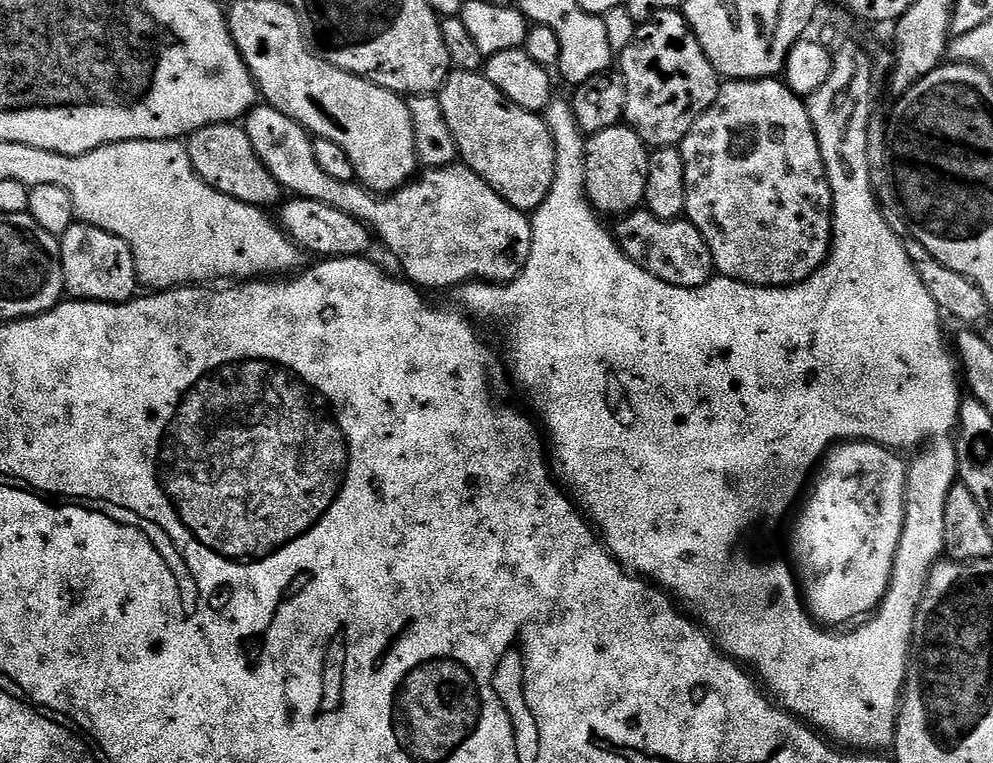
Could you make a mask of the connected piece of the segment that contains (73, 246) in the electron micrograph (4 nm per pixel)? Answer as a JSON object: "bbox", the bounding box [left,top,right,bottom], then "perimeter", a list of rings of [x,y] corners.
{"bbox":[58,222,138,304],"perimeter":[[[77,222],[72,224],[70,230],[66,230],[66,234],[62,234],[58,239],[64,275],[64,291],[71,299],[103,304],[125,304],[137,295],[138,281],[134,254],[130,246],[122,242],[122,238],[106,230],[98,230],[98,226]]]}

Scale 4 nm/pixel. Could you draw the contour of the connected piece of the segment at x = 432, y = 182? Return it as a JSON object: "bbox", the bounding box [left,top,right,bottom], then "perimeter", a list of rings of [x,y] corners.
{"bbox":[242,102,532,290],"perimeter":[[[264,102],[252,109],[242,121],[244,133],[250,138],[250,146],[254,146],[254,150],[258,154],[260,161],[266,166],[266,170],[270,170],[270,174],[279,182],[281,189],[285,193],[291,194],[293,197],[301,196],[302,198],[310,198],[314,202],[326,202],[326,206],[334,206],[338,210],[342,210],[346,214],[350,214],[354,218],[358,218],[363,224],[367,224],[373,233],[392,251],[394,259],[400,263],[400,268],[405,272],[403,275],[415,287],[421,290],[427,288],[452,288],[463,286],[469,282],[495,282],[498,284],[509,284],[515,280],[521,272],[524,271],[526,262],[528,261],[528,245],[532,243],[532,222],[527,212],[519,212],[514,206],[510,206],[510,202],[506,202],[498,193],[488,185],[482,178],[478,178],[478,174],[474,174],[474,170],[470,170],[462,162],[457,162],[446,166],[445,168],[434,168],[425,171],[423,174],[417,175],[415,179],[404,185],[397,192],[391,193],[387,198],[381,198],[379,195],[373,194],[359,182],[334,182],[334,178],[329,178],[322,170],[322,166],[318,166],[318,161],[314,159],[314,146],[312,145],[313,137],[297,120],[291,120],[286,114],[282,114],[279,110],[272,107],[271,104]]]}

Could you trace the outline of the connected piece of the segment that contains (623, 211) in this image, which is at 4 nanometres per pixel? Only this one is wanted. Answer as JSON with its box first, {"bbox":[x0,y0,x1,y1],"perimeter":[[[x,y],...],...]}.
{"bbox":[584,122,650,218],"perimeter":[[[621,122],[610,126],[610,130],[602,130],[598,134],[587,137],[586,150],[586,186],[584,194],[587,203],[597,213],[623,218],[629,212],[635,212],[644,203],[646,194],[646,178],[648,177],[648,158],[650,149],[644,139]]]}

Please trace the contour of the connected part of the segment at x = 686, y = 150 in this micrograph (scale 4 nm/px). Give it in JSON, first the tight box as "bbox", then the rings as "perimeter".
{"bbox":[678,79,832,288],"perimeter":[[[783,79],[728,80],[721,87],[716,101],[696,119],[678,147],[682,154],[682,166],[686,166],[684,216],[696,227],[698,234],[706,238],[706,246],[710,246],[713,269],[719,275],[741,280],[743,284],[755,284],[758,288],[787,288],[789,284],[802,283],[820,269],[828,256],[829,248],[832,247],[832,191],[807,103],[793,93]]]}

